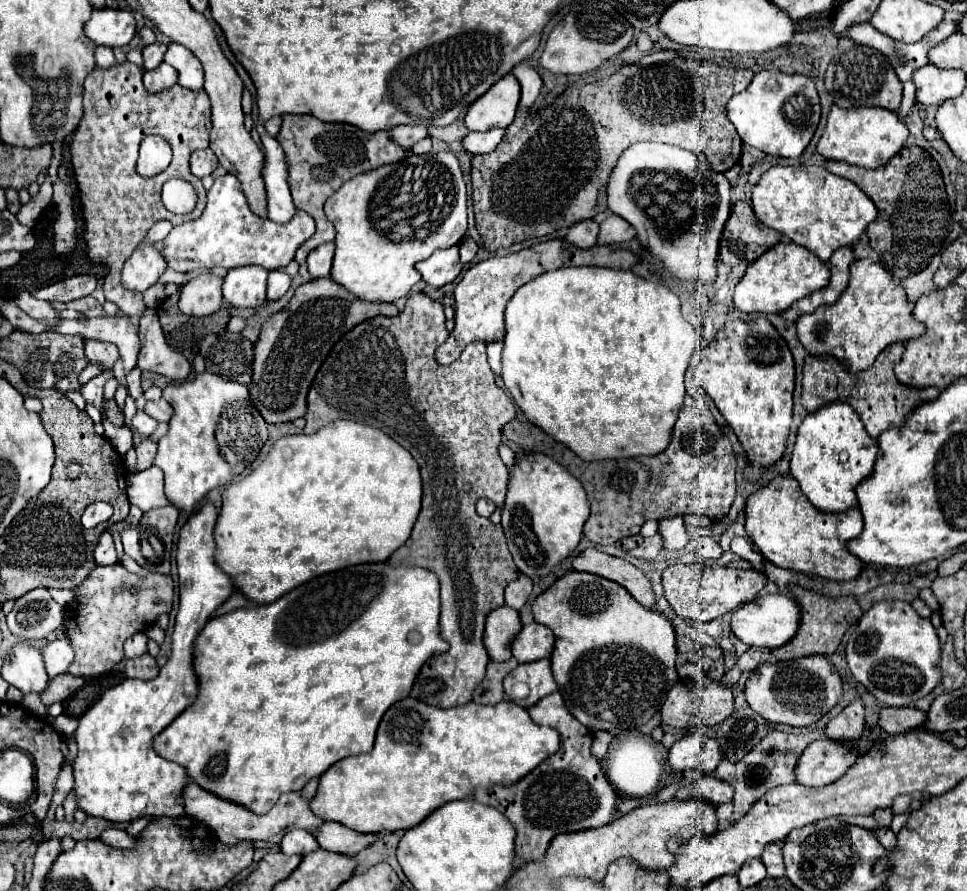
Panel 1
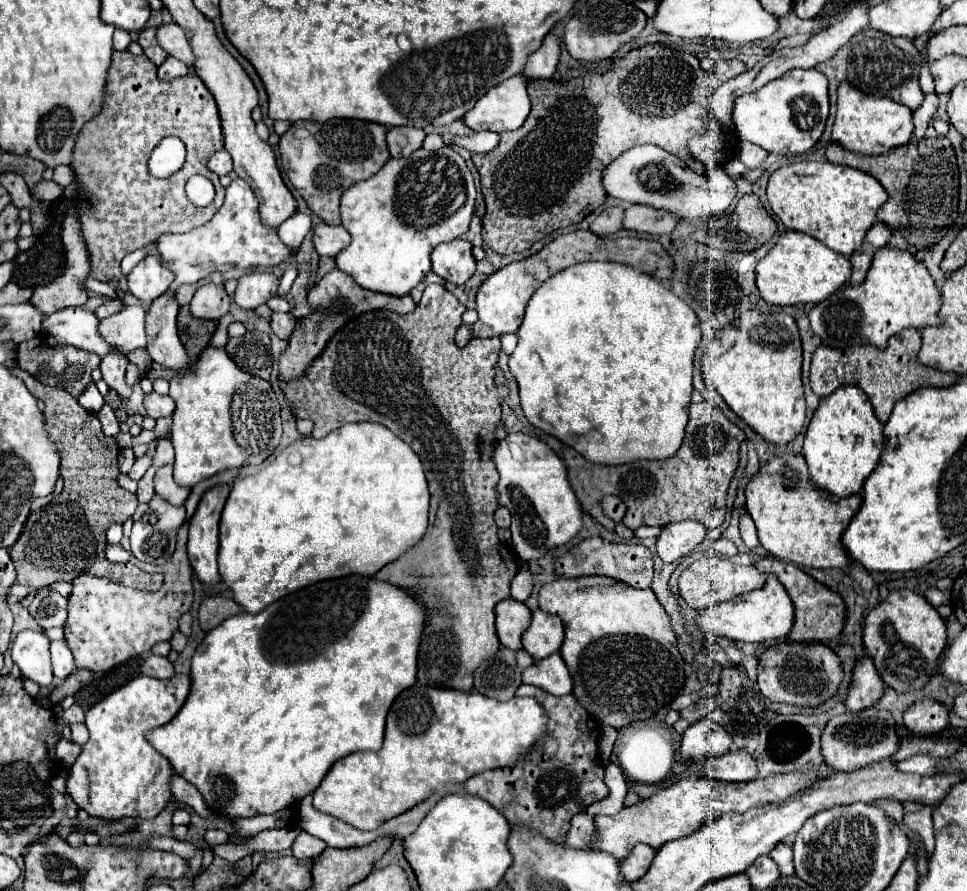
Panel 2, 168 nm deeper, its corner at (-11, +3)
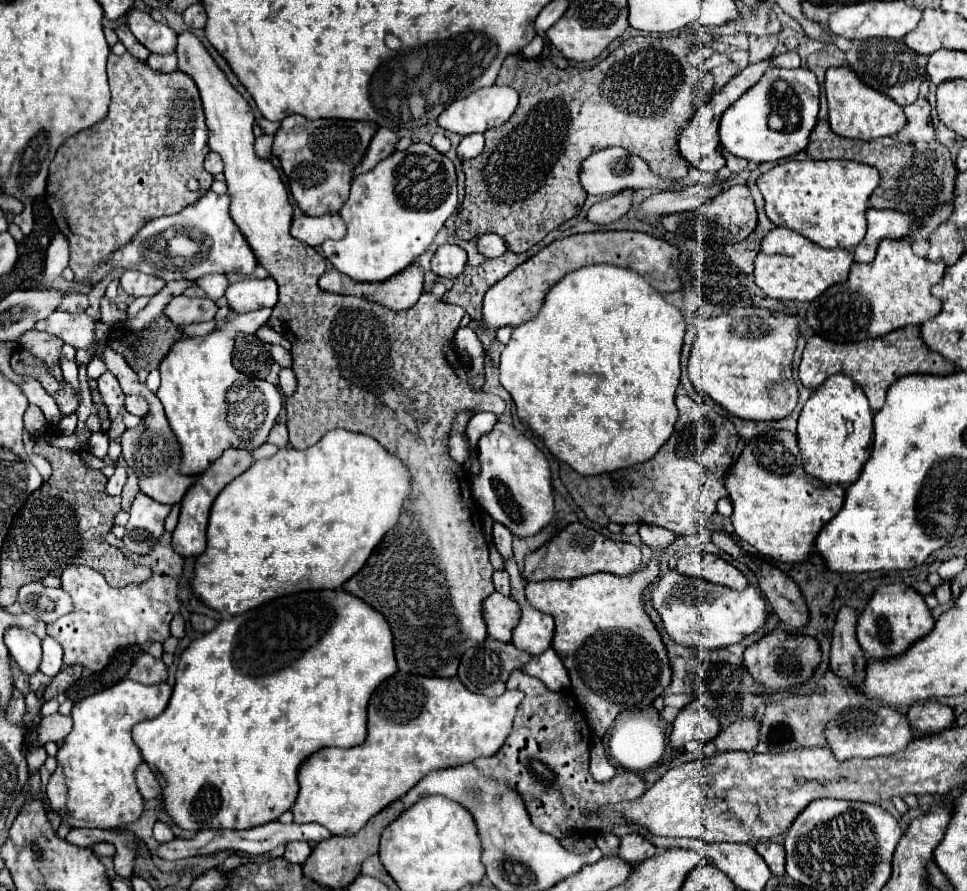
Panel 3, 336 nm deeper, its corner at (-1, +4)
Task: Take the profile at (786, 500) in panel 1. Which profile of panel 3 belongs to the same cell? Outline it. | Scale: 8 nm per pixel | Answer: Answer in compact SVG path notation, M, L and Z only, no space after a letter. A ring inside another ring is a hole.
M769 430L753 438L727 472L725 486L733 504L735 534L763 556L793 564L809 560L817 534L845 500L843 486L823 484L803 470L797 438L785 430Z

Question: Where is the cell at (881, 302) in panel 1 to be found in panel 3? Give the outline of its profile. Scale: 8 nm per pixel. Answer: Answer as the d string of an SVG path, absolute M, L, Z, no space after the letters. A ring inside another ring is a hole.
M885 238L875 254L875 260L871 264L853 264L849 278L845 282L833 284L827 288L819 298L815 298L809 308L807 308L807 324L811 330L829 340L829 342L859 342L859 340L869 340L869 338L879 338L885 336L897 328L905 326L919 326L931 318L935 318L941 312L941 300L937 300L931 294L931 288L943 278L945 264L931 262L927 258L915 256L911 250L911 244L905 240L889 240Z

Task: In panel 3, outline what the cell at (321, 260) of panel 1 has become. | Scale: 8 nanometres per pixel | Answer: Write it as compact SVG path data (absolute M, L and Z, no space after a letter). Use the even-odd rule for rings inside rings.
M325 214L325 216L301 216L293 220L291 236L309 244L309 246L321 246L325 240L339 240L345 236L345 224L339 214Z

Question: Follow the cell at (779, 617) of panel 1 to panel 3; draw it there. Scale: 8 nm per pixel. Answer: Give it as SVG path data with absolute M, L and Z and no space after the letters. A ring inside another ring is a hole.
M669 570L661 576L651 592L651 602L661 614L667 634L679 644L697 648L725 648L737 644L763 628L769 618L769 606L753 586L741 592L727 590L701 578L681 576L677 570Z

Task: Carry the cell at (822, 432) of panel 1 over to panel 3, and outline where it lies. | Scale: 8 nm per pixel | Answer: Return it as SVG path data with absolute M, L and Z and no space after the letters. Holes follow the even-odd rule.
M843 374L829 376L801 410L797 442L807 474L825 484L853 484L873 450L873 414L857 382Z

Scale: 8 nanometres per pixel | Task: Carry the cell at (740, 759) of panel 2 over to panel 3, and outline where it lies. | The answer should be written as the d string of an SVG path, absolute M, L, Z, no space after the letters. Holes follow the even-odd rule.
M739 720L733 722L729 728L725 728L715 740L717 752L729 752L729 750L743 750L753 752L753 746L757 746L759 740L759 724L755 720Z

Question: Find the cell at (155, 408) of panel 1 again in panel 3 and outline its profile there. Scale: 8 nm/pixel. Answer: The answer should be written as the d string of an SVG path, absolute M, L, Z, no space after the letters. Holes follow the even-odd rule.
M127 396L127 398L125 398L125 408L127 408L127 412L137 414L137 416L141 416L141 418L149 412L149 404L145 402L143 396Z

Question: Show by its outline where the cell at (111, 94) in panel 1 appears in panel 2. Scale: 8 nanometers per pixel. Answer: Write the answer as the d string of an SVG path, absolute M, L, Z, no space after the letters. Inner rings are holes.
M129 51L113 53L113 65L107 79L107 95L105 95L103 111L95 119L85 123L83 129L79 131L75 139L73 161L71 161L73 173L77 177L77 185L79 185L71 203L75 205L75 211L81 223L81 235L89 251L93 279L103 283L117 279L117 289L127 289L127 277L121 273L121 259L127 253L133 253L145 247L147 243L153 243L163 233L185 233L193 227L199 227L215 215L215 211L223 205L225 189L219 183L219 177L207 169L207 161L219 149L223 149L219 111L211 91L207 91L207 87L197 75L177 77L173 81L159 81L157 67L145 55L131 55ZM165 137L179 137L187 147L187 159L177 173L173 173L167 179L157 179L157 177L151 177L147 169L147 161L151 151ZM195 173L201 173L215 183L217 195L213 203L209 203L207 207L195 207L185 197L185 183Z

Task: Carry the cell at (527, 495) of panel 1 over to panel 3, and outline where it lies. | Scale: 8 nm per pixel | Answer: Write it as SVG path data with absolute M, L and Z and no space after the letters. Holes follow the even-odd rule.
M497 422L495 428L479 438L477 458L481 472L471 480L471 492L485 512L511 530L511 534L527 538L539 534L555 516L551 470L545 454L517 428Z

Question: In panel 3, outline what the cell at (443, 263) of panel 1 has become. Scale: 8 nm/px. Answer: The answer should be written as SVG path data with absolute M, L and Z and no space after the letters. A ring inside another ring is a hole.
M443 244L437 248L437 252L431 258L431 270L437 276L455 280L463 274L467 264L467 252L461 246L455 244Z

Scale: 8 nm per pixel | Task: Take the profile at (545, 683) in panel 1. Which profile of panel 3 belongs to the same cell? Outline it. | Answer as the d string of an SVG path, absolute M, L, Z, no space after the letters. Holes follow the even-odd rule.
M547 648L539 656L531 656L531 660L521 670L525 674L529 674L529 676L539 678L551 692L565 692L565 690L569 690L567 670L565 670L563 662L559 660L559 656L555 654L553 648Z

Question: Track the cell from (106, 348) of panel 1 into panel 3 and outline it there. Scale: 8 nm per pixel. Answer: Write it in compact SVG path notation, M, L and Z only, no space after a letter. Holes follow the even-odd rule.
M109 372L101 374L99 380L97 380L97 384L99 384L99 392L101 392L101 396L103 396L105 406L109 408L109 418L113 420L113 418L121 412L121 408L123 408L125 394L123 394L117 378L115 378L113 374L109 374Z

